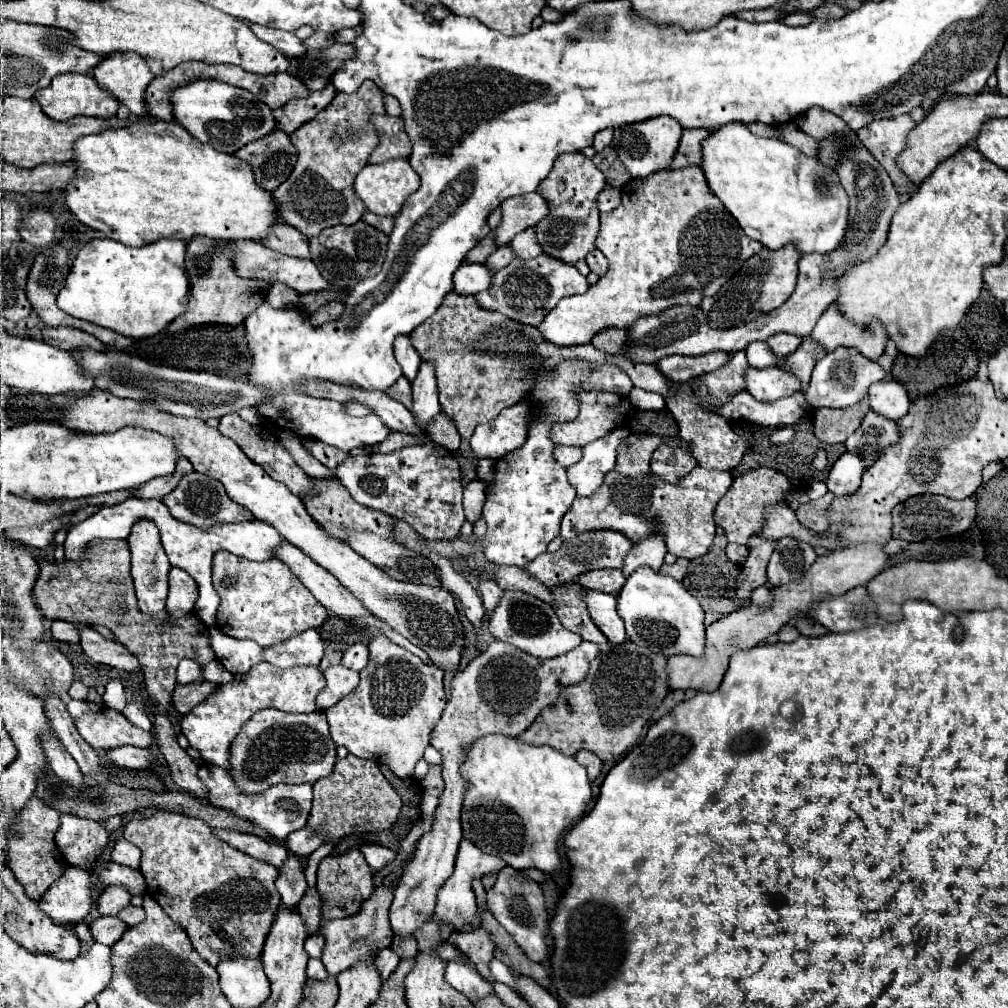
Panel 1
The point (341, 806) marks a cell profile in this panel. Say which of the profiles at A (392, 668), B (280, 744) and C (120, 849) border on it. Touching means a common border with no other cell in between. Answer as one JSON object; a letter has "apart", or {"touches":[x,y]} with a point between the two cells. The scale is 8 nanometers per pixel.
{"A":{"touches":[364,758]},"B":{"touches":[326,775]},"C":"apart"}

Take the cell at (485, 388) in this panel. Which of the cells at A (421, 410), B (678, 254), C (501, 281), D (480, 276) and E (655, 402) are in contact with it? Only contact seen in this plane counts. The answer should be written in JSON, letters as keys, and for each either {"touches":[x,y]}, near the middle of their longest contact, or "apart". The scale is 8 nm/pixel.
{"A":{"touches":[436,381]},"B":{"touches":[556,343]},"C":{"touches":[503,314]},"D":{"touches":[463,294]},"E":{"touches":[650,391]}}

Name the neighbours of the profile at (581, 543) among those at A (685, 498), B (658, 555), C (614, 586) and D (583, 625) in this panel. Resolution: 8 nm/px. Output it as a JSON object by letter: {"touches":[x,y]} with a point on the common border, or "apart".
{"A":{"touches":[603,528]},"B":{"touches":[626,555]},"C":{"touches":[596,569]},"D":{"touches":[562,583]}}

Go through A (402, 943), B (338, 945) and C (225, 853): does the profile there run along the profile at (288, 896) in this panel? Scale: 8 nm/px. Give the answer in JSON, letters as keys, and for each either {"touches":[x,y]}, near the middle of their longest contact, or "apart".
{"A":"apart","B":"apart","C":{"touches":[276,887]}}

